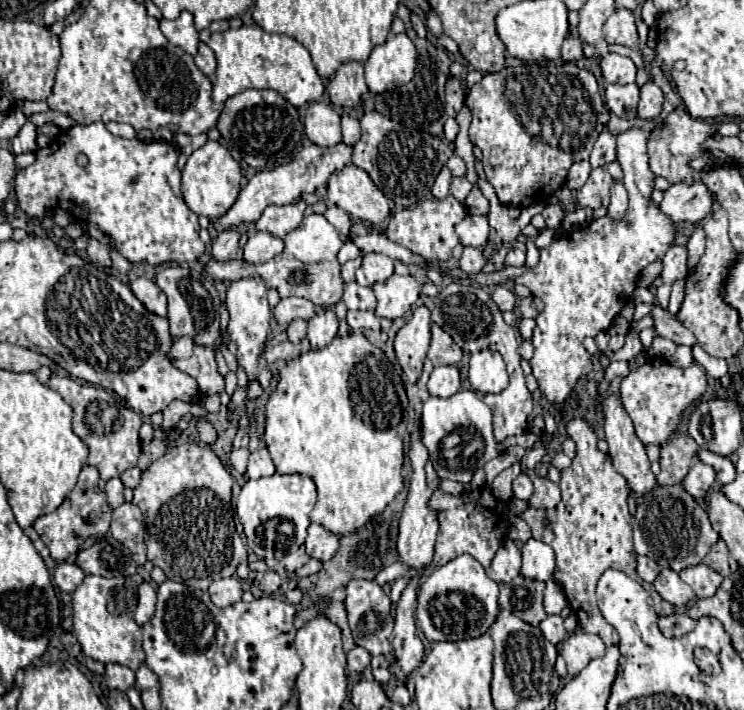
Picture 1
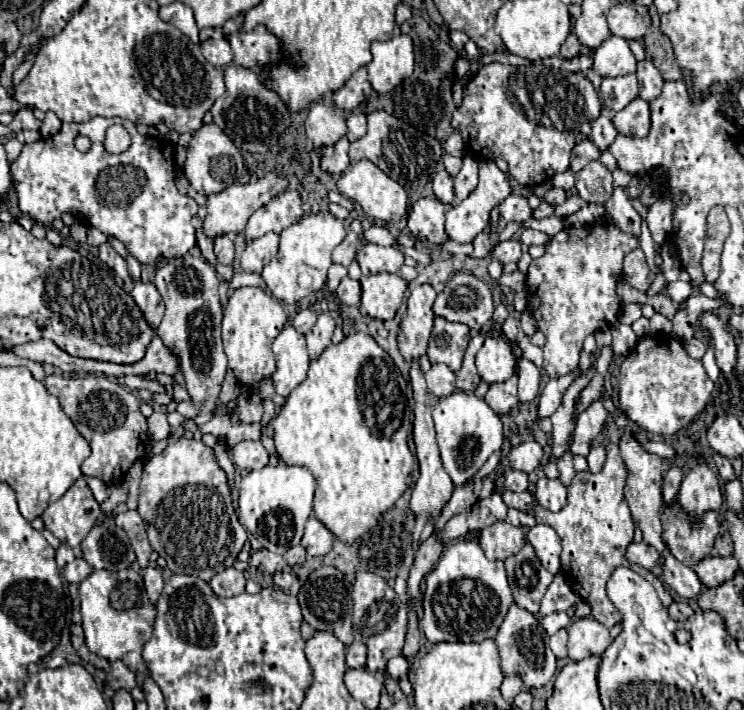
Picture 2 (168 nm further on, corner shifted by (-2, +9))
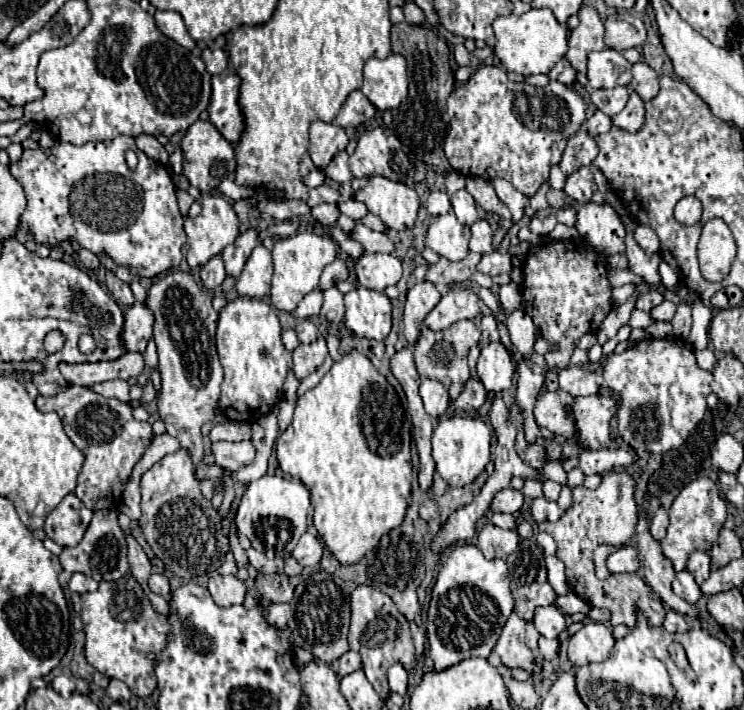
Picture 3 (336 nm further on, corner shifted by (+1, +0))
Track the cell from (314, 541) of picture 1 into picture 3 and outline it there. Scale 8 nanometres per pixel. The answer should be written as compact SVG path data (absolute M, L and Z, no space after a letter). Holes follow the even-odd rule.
M305 532L299 540L299 544L295 546L293 556L301 566L315 566L315 564L319 564L321 556L323 556L323 544L319 542L319 538L315 534Z

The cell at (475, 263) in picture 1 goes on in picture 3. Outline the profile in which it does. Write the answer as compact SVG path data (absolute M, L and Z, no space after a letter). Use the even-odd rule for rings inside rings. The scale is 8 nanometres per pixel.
M477 220L473 226L471 226L471 252L477 252L477 254L489 254L493 252L493 246L491 246L491 238L493 238L493 230L489 228L487 220Z

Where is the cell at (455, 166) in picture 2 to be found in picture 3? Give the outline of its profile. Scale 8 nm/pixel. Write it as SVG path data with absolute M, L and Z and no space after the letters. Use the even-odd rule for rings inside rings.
M455 170L447 172L445 174L445 192L451 196L451 194L455 194L461 188L465 188L465 176L459 174L459 172L455 172Z

